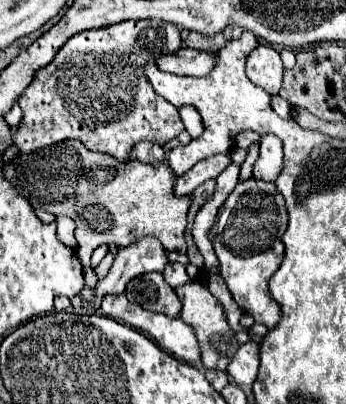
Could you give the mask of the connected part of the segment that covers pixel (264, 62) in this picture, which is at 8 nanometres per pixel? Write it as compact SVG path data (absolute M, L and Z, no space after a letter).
M258 45L254 51L250 51L246 59L246 75L248 79L268 91L270 95L276 95L282 85L282 59L280 53L272 45Z

